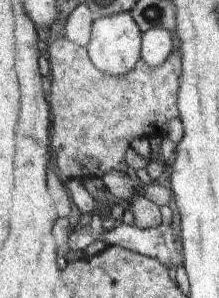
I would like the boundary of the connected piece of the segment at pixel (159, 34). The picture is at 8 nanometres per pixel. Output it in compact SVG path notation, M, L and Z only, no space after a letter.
M155 28L142 33L140 59L152 68L163 65L173 52L172 32L163 28Z

